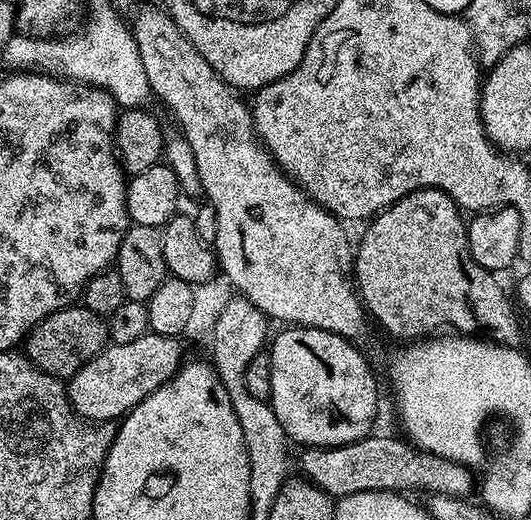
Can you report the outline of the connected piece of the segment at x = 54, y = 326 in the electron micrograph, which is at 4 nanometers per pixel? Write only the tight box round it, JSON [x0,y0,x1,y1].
[22,306,109,378]

